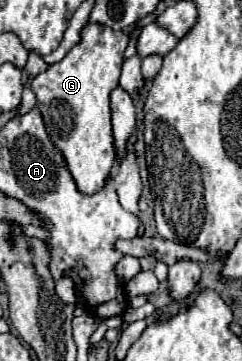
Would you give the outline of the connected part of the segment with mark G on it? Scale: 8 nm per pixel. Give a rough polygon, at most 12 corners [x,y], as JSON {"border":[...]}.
{"border":[[89,23],[31,83],[83,195],[117,151],[109,93],[129,35]]}

